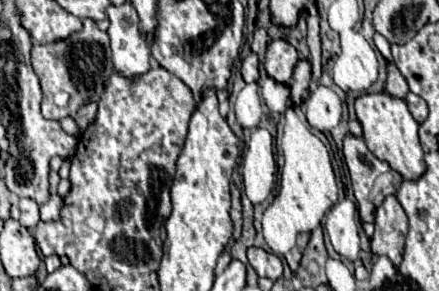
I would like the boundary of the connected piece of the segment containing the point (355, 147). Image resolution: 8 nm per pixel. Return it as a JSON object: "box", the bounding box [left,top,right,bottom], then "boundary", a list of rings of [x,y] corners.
{"box":[342,135,392,223],"boundary":[[[346,135],[342,153],[344,153],[344,161],[348,165],[348,173],[350,173],[350,179],[352,179],[360,219],[372,223],[374,211],[384,201],[384,193],[376,191],[374,183],[382,173],[390,173],[392,167],[386,161],[378,159],[368,149],[364,137]]]}

